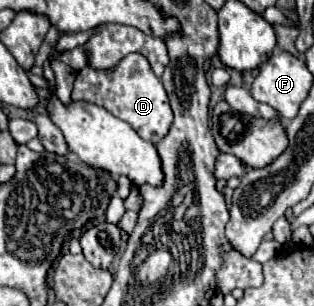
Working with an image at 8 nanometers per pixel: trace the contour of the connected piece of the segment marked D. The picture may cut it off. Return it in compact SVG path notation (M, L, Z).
M137 52L127 54L123 60L119 60L119 64L115 64L115 68L107 70L93 68L91 62L87 62L87 66L83 66L75 76L71 98L75 102L89 102L105 108L113 116L131 124L131 128L143 140L149 140L153 144L157 144L159 140L163 140L163 136L167 136L169 126L173 122L173 112L161 78L155 76L155 72L151 72L149 60Z

